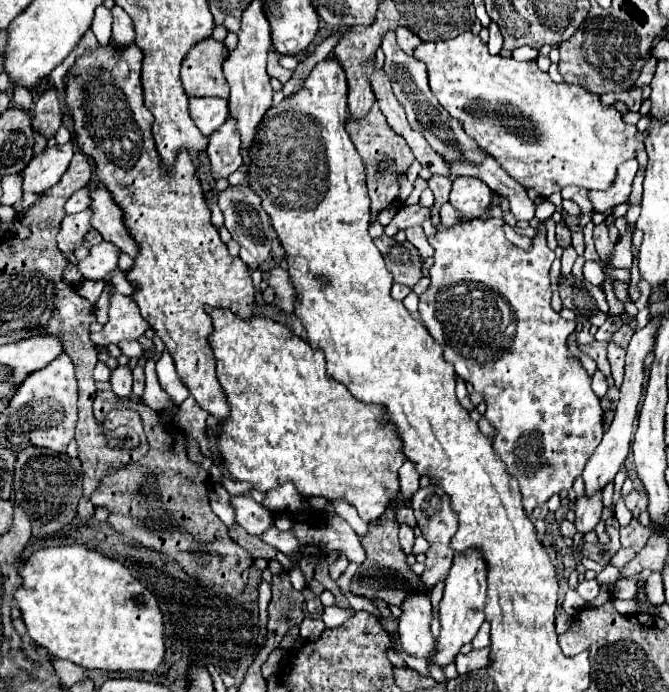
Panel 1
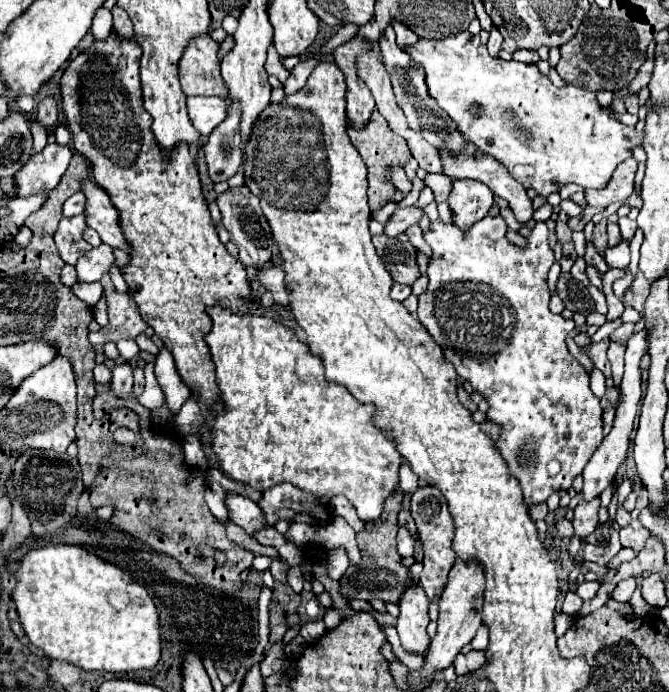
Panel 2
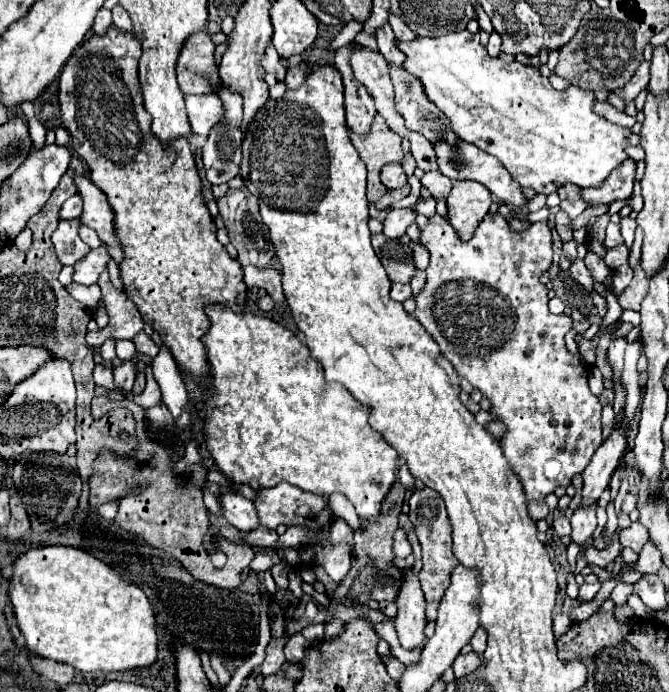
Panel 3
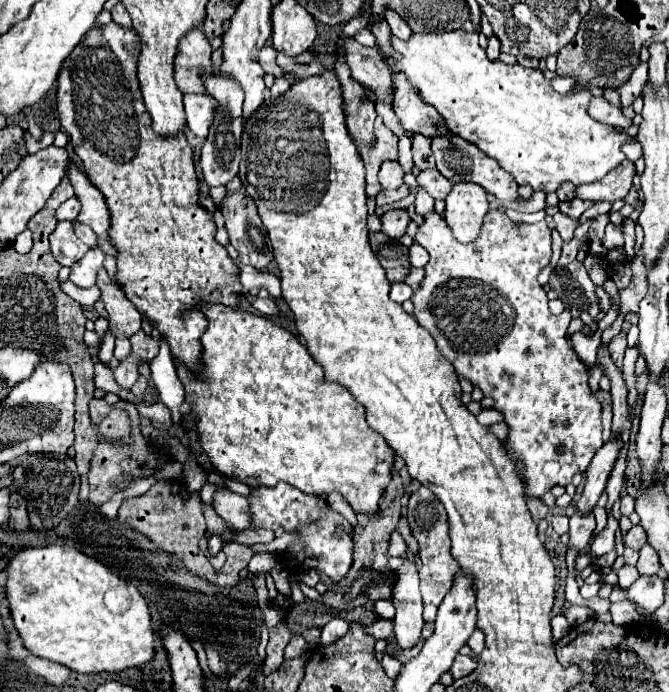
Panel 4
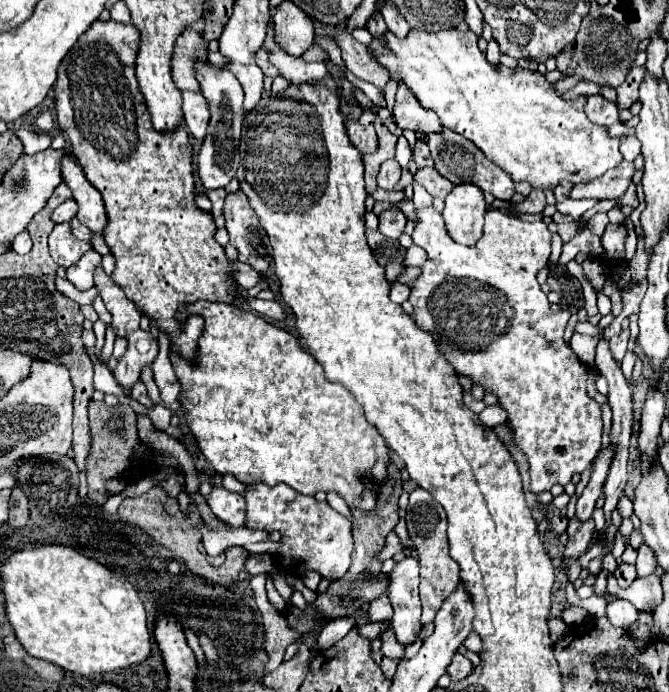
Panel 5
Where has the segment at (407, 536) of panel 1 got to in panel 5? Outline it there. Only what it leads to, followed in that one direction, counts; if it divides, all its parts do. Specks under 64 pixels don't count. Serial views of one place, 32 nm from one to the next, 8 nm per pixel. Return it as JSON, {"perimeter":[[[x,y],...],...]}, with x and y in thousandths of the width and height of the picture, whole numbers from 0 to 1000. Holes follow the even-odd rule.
{"perimeter":[[[583,769],[580,775],[577,775],[577,786],[574,786],[574,792],[568,795],[568,809],[580,809],[580,806],[586,806],[592,798],[601,798],[601,789],[598,789],[598,777],[589,772],[589,769]]]}

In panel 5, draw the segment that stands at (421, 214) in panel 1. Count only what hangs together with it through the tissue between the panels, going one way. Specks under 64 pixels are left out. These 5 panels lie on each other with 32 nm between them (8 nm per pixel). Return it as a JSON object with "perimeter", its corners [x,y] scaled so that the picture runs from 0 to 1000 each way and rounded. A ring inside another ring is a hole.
{"perimeter":[[[580,301],[580,303],[574,303],[574,306],[565,309],[565,332],[577,344],[595,347],[604,338],[604,327],[607,327],[607,315],[592,301]]]}

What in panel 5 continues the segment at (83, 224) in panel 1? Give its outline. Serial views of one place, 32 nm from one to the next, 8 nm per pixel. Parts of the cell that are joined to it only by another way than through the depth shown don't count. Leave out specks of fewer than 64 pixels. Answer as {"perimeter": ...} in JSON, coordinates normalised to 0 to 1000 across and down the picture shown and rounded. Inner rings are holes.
{"perimeter":[[[102,321],[96,324],[84,324],[81,332],[72,341],[72,358],[75,358],[75,370],[78,376],[93,384],[93,387],[105,387],[108,382],[114,382],[114,376],[120,376],[120,370],[126,364],[135,361],[135,353],[126,347],[117,347],[108,341]]]}

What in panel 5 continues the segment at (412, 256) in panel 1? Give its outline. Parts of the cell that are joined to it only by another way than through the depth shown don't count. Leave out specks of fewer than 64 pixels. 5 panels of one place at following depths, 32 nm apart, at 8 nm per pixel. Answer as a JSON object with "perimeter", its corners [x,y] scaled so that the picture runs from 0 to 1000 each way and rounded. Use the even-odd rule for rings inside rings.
{"perimeter":[[[547,329],[547,344],[550,344],[550,355],[553,355],[562,379],[574,387],[577,405],[589,408],[592,399],[604,390],[604,384],[601,384],[604,358],[595,353],[595,347],[580,347],[565,332]]]}

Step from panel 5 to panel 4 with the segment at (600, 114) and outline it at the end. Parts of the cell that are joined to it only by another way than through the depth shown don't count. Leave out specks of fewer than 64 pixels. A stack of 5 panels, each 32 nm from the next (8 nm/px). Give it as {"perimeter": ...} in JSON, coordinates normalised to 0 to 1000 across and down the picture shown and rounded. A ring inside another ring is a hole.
{"perimeter":[[[885,139],[885,145],[882,145],[879,165],[888,173],[894,173],[900,179],[912,179],[912,182],[942,182],[942,176],[945,176],[945,173],[939,173],[939,171],[930,168],[930,162],[927,162],[924,153],[912,150],[903,142],[891,142],[891,139]]]}

